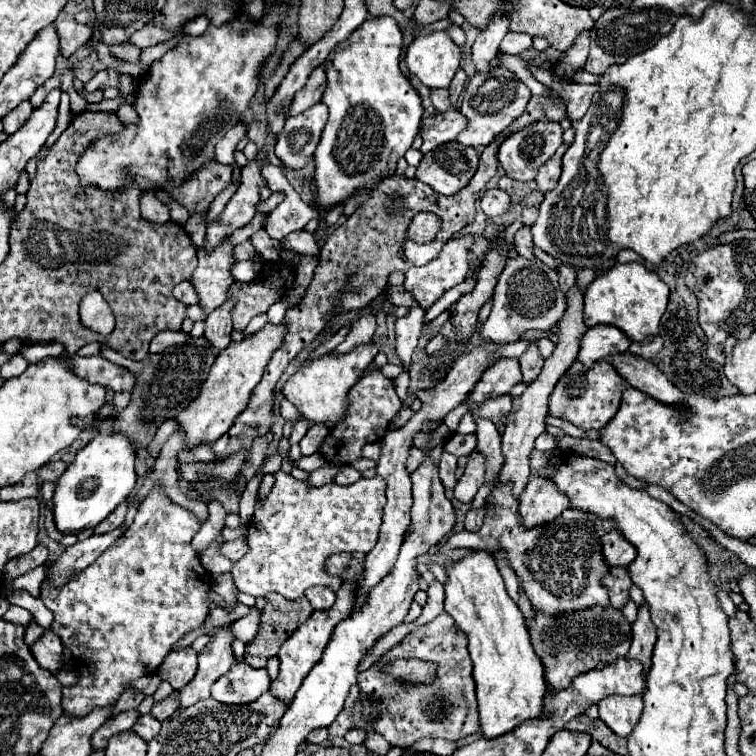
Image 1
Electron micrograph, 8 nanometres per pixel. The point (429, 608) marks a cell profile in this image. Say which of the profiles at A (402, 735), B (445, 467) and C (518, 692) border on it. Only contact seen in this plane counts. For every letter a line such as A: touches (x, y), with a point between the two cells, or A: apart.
A: touches (430, 621)
B: apart
C: touches (443, 597)

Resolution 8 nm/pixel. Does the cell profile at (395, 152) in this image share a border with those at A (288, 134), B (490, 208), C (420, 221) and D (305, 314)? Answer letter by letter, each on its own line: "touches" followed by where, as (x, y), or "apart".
A: touches (323, 128)
B: apart
C: apart
D: touches (384, 178)

